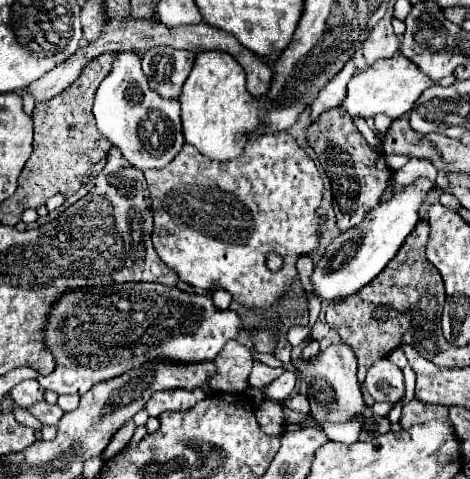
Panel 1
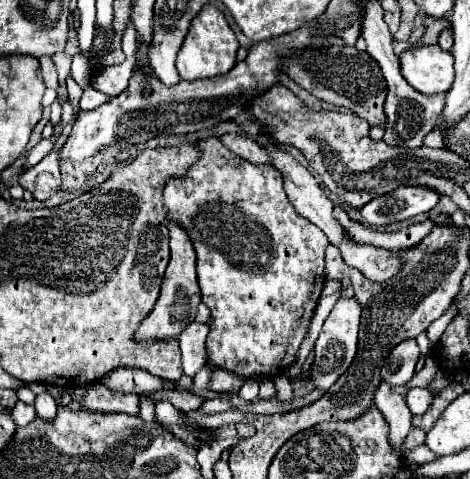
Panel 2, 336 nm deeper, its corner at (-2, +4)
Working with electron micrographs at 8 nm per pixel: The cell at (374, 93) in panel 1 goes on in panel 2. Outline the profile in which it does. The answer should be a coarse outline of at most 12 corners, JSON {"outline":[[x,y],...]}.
{"outline":[[438,45],[408,47],[402,77],[420,93],[448,91],[454,57]]}

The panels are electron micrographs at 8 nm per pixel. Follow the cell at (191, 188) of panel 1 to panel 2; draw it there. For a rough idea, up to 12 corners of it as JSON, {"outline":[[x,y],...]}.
{"outline":[[220,137],[166,181],[208,363],[294,363],[328,237]]}

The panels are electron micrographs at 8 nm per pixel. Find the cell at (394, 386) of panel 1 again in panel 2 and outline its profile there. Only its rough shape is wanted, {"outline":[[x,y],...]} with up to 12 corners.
{"outline":[[414,339],[392,349],[380,371],[392,387],[414,377],[420,351]]}

